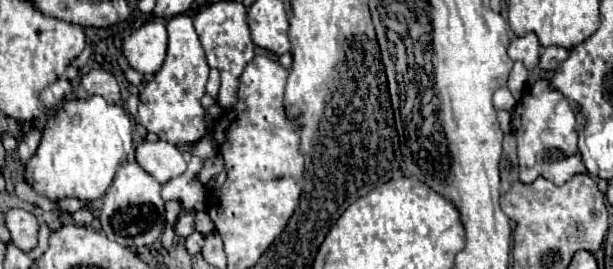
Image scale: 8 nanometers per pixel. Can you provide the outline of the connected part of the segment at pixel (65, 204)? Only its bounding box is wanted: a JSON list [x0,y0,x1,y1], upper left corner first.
[55,199,87,215]

